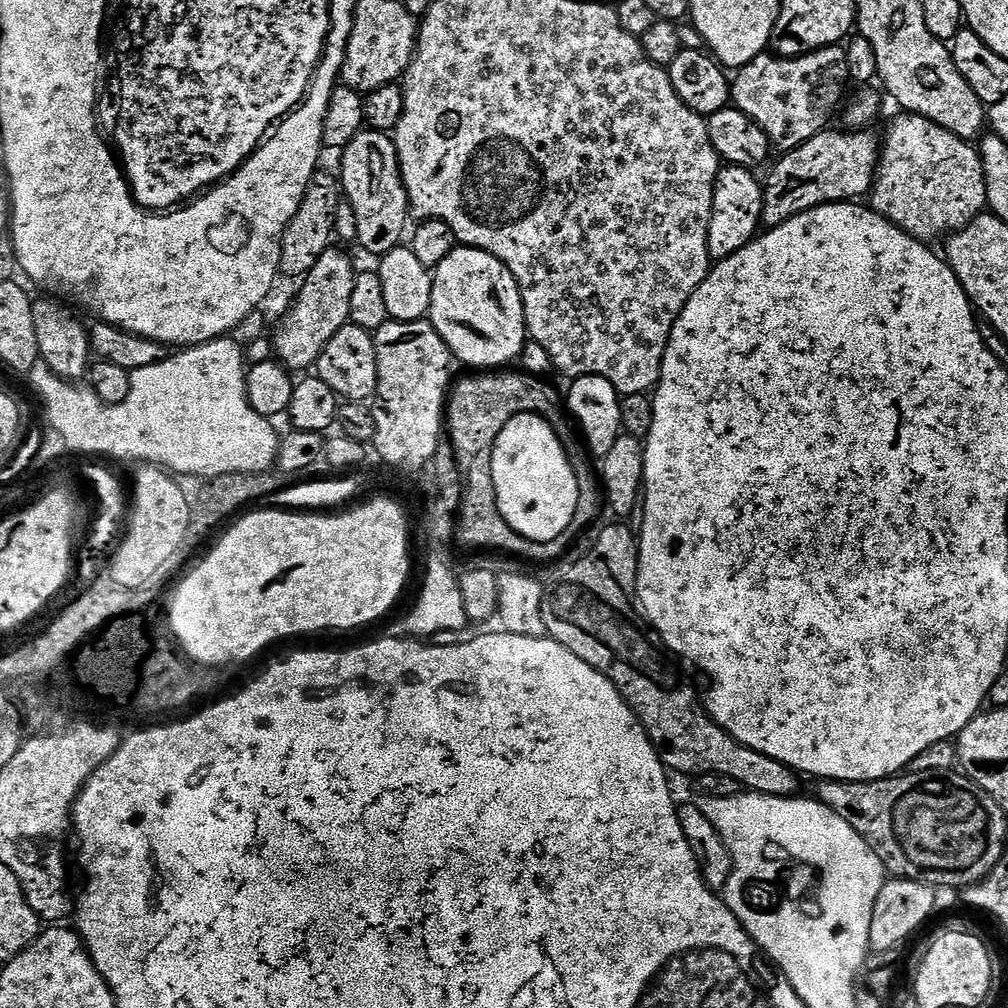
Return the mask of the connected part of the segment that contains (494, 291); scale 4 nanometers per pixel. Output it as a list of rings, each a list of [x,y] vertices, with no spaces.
[[[457,246],[453,248],[450,254],[446,254],[446,258],[442,258],[442,262],[432,272],[432,297],[430,298],[430,310],[427,319],[432,321],[434,330],[438,330],[438,334],[446,342],[449,352],[457,361],[460,360],[464,364],[469,364],[472,370],[500,370],[511,362],[519,361],[522,350],[524,349],[524,341],[529,339],[528,327],[524,321],[524,303],[522,302],[522,294],[518,282],[514,278],[514,274],[510,274],[510,270],[498,258],[494,258],[488,252],[483,252],[477,248],[469,248],[467,246]]]

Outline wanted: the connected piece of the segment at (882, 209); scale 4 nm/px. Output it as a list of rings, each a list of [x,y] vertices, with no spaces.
[[[900,114],[900,117],[889,126],[888,137],[883,137],[882,147],[879,149],[879,165],[876,169],[875,180],[870,191],[870,199],[871,198],[870,207],[872,211],[880,216],[887,216],[892,224],[897,224],[903,232],[910,234],[915,240],[933,242],[932,240],[938,239],[939,236],[941,236],[941,238],[947,238],[954,232],[961,232],[975,216],[981,215],[981,213],[985,211],[988,199],[986,198],[986,178],[982,170],[980,153],[969,141],[958,138],[952,134],[950,130],[946,130],[926,118],[913,116],[911,114]]]

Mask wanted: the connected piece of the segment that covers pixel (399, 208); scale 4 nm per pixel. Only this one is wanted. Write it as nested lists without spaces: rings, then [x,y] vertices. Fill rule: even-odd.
[[[365,130],[359,132],[344,149],[340,160],[338,179],[342,196],[354,208],[358,232],[355,243],[361,245],[373,258],[385,256],[390,250],[401,247],[400,240],[409,231],[410,205],[400,163],[396,141],[387,132]]]

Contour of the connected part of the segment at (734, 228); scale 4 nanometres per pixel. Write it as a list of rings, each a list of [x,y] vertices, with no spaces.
[[[721,167],[716,179],[708,231],[708,249],[713,261],[725,260],[730,254],[742,250],[742,246],[756,239],[761,231],[765,189],[760,180],[756,181],[756,174],[755,171],[746,168]]]

